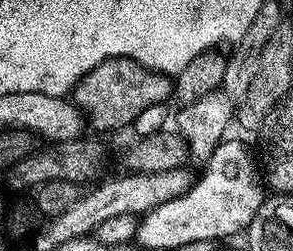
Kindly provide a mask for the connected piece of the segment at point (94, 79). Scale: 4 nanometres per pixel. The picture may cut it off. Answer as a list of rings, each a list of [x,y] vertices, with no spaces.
[[[114,57],[108,61],[103,61],[97,67],[83,76],[74,87],[73,104],[80,114],[85,118],[86,124],[96,129],[99,133],[111,133],[114,129],[127,129],[131,127],[141,111],[148,110],[154,104],[162,105],[172,100],[173,81],[170,76],[164,73],[154,73],[151,69],[138,65],[133,59],[128,57]]]

